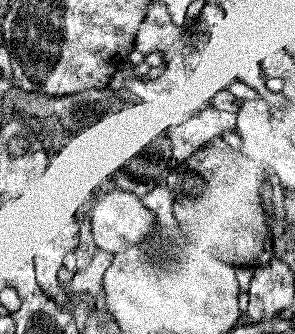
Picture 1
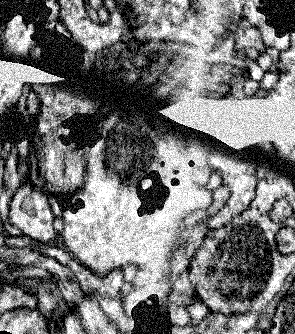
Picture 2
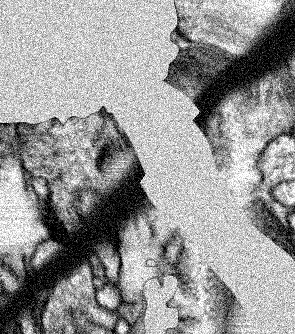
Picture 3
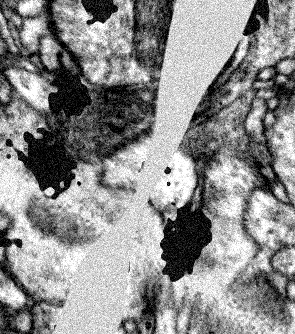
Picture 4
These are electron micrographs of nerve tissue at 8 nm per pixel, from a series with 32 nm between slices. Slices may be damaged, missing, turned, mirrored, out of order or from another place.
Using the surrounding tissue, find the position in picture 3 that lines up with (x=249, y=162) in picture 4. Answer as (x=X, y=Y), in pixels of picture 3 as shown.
(x=287, y=104)

